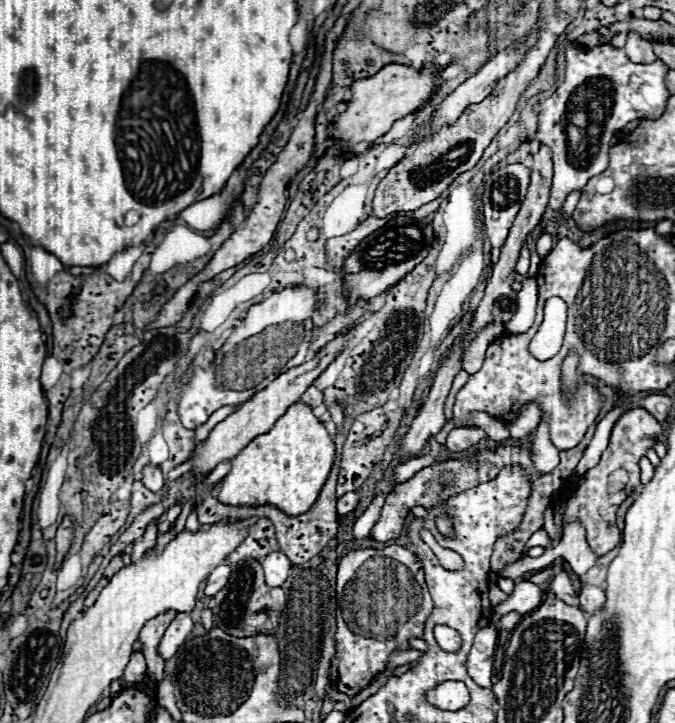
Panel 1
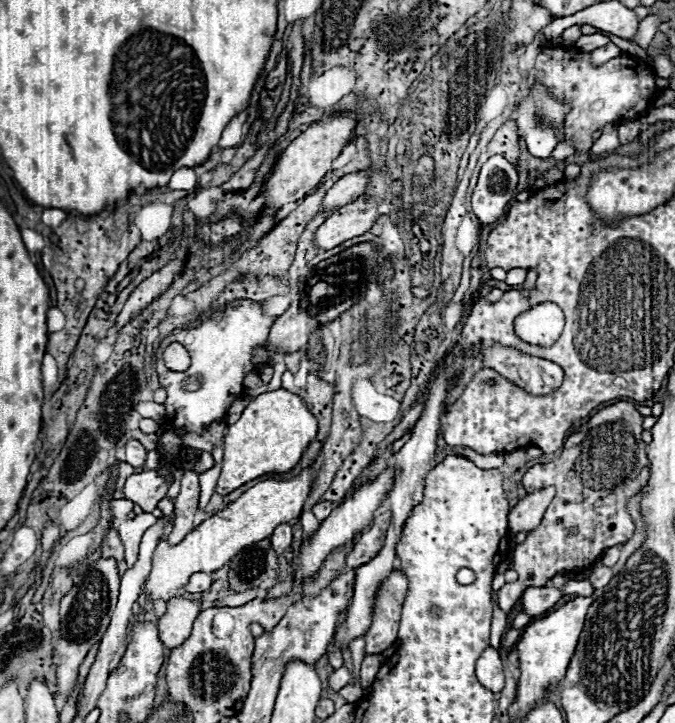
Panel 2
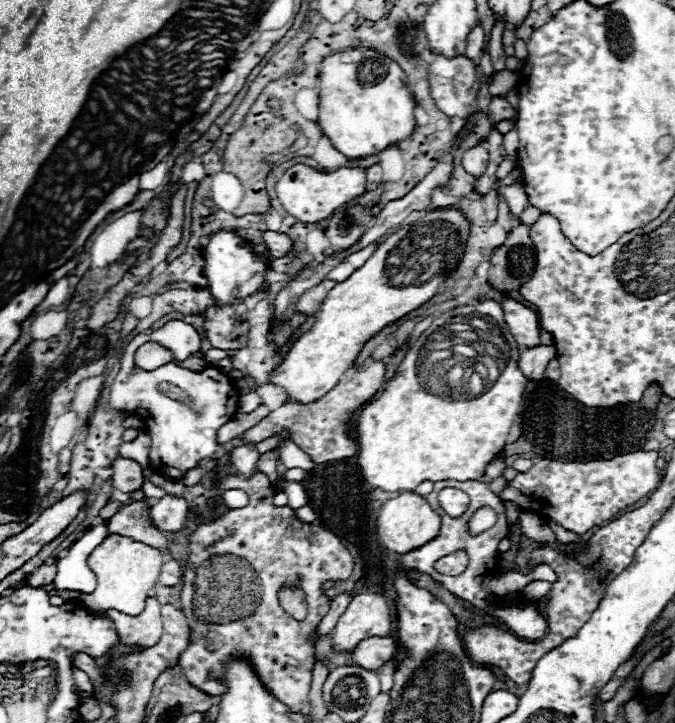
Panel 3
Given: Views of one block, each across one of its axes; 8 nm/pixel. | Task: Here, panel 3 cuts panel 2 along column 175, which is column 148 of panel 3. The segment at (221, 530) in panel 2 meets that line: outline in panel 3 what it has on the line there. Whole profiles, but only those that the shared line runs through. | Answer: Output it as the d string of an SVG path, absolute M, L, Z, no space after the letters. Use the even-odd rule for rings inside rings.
M118 534L104 538L104 542L88 558L88 566L96 574L98 588L92 594L80 596L82 608L88 612L114 608L128 616L138 616L144 610L146 598L152 594L152 588L158 582L162 564L164 564L162 552L144 542L138 542L126 536L118 536Z

